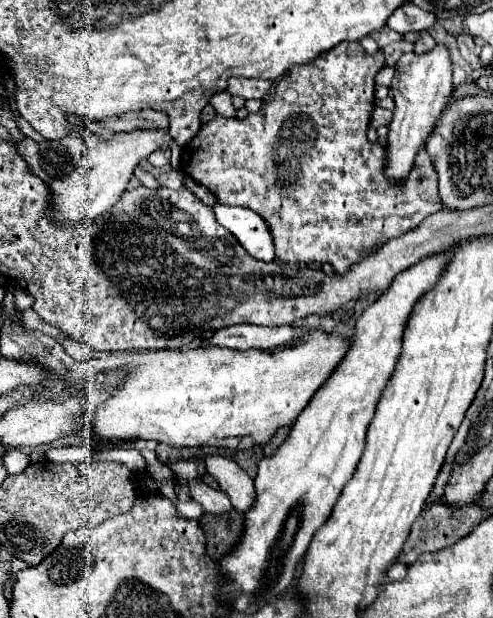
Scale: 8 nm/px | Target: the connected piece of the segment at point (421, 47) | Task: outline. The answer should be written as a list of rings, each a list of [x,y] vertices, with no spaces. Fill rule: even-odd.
[[[422,31],[422,33],[420,33],[420,39],[416,41],[416,49],[414,49],[414,53],[418,53],[418,55],[428,53],[434,45],[436,45],[436,41],[430,37],[430,33],[428,33],[428,31]]]

